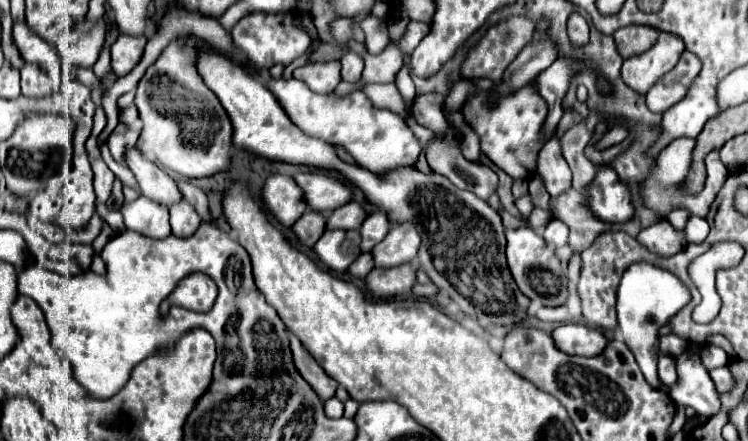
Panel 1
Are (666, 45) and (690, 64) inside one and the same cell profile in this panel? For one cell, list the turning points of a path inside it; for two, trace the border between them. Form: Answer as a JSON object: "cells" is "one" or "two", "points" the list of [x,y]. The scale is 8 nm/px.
{"cells":"two","points":[[646,94],[666,73],[669,73],[679,63],[680,57],[685,50]]}

